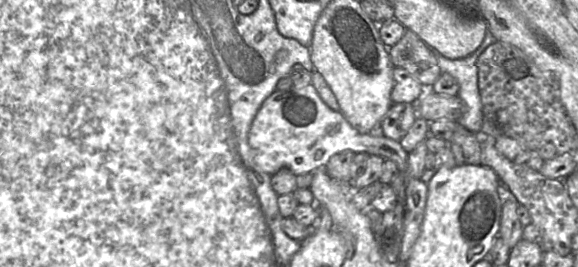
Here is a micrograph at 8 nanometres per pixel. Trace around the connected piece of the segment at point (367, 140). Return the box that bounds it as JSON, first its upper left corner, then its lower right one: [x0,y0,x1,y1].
[248,84,407,176]

